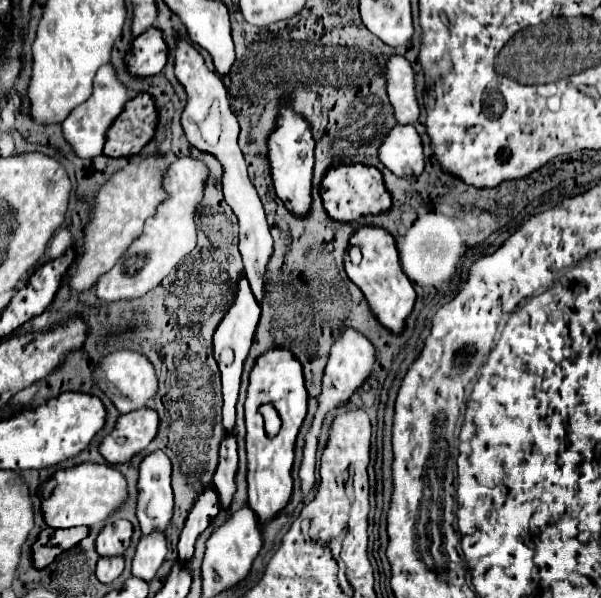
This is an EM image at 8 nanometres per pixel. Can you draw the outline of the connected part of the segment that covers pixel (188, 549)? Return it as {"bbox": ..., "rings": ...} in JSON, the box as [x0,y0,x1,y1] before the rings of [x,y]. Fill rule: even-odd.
{"bbox":[179,489,219,565],"rings":[[[205,489],[203,495],[197,497],[195,507],[191,509],[185,527],[181,531],[181,539],[179,539],[179,561],[183,565],[189,565],[195,553],[195,541],[199,539],[199,535],[215,521],[219,513],[219,499],[217,493],[213,489]]]}

